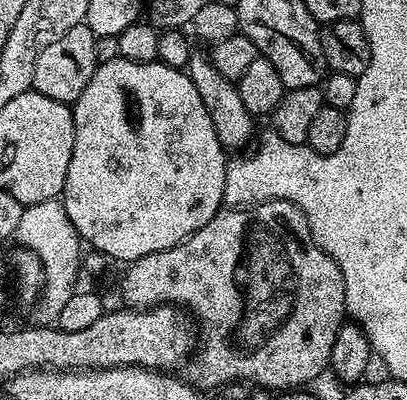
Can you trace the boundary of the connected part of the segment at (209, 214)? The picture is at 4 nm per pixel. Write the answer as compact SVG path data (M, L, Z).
M116 58L110 62L102 62L91 76L87 88L72 103L73 111L73 155L71 164L67 164L67 180L63 191L63 201L71 223L82 243L89 242L94 251L104 254L110 260L118 258L122 264L128 264L147 256L151 252L163 252L184 238L190 238L203 224L207 224L222 209L225 201L225 167L227 151L222 146L219 136L215 136L215 124L211 124L211 116L207 112L207 104L199 96L195 84L189 79L185 70L176 70L162 62L136 62L126 58Z

